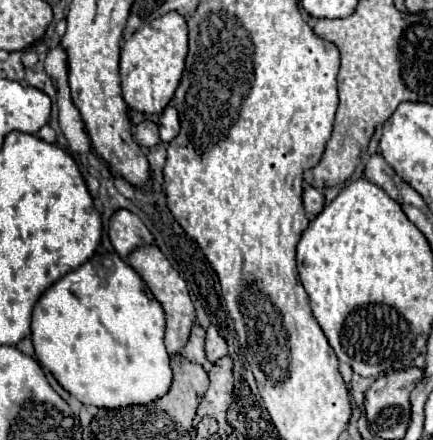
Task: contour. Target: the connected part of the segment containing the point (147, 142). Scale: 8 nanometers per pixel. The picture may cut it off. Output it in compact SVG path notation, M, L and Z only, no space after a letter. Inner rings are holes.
M145 120L141 122L137 128L135 128L135 140L139 146L145 146L145 148L153 148L159 144L159 132L157 132L157 124L151 122L151 120Z

